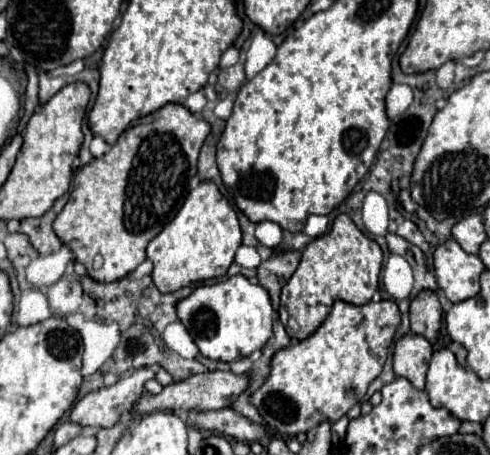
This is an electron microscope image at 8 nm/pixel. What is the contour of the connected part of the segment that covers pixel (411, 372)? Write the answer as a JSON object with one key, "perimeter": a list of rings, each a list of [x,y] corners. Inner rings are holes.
{"perimeter":[[[405,335],[397,341],[393,353],[393,369],[397,377],[405,377],[417,389],[425,389],[425,375],[429,369],[429,359],[433,355],[431,343],[421,335]]]}

